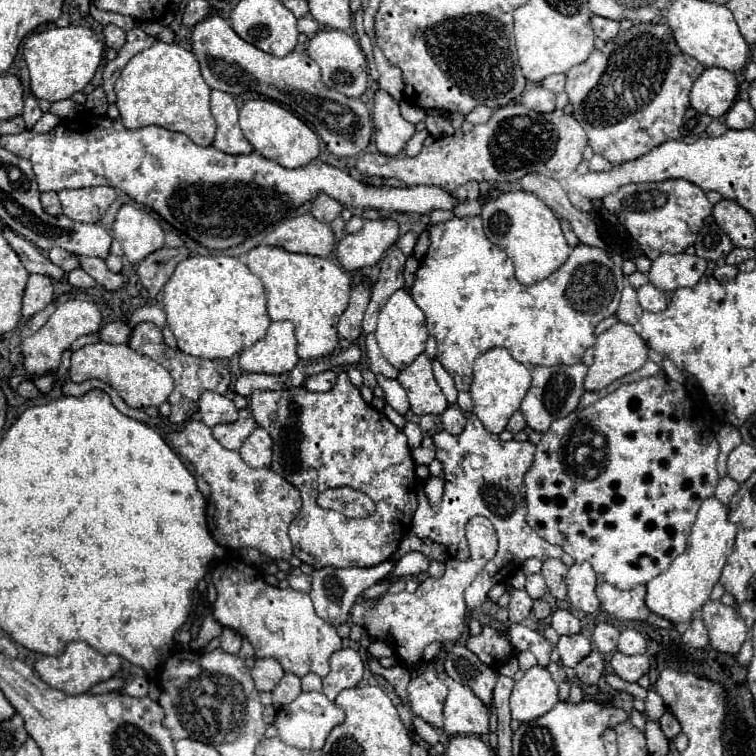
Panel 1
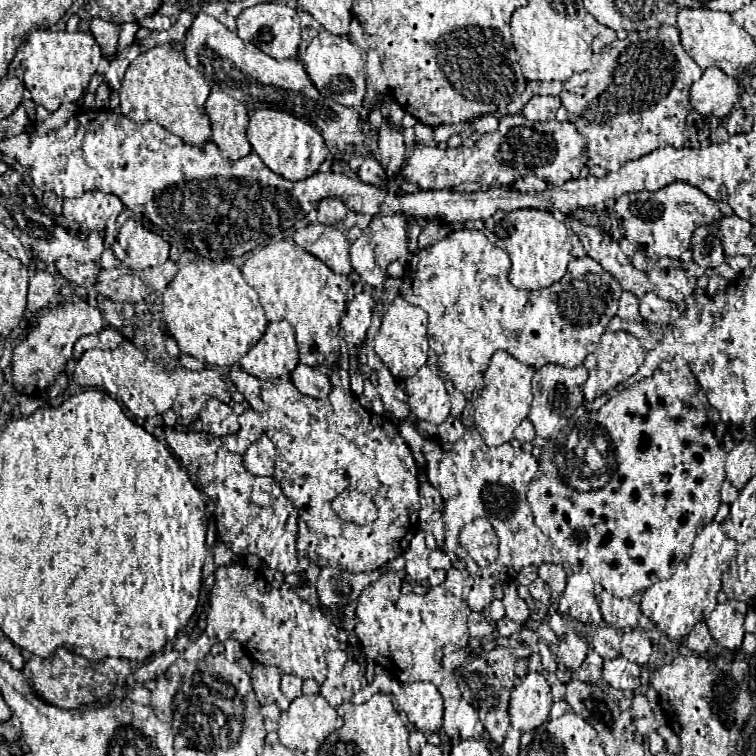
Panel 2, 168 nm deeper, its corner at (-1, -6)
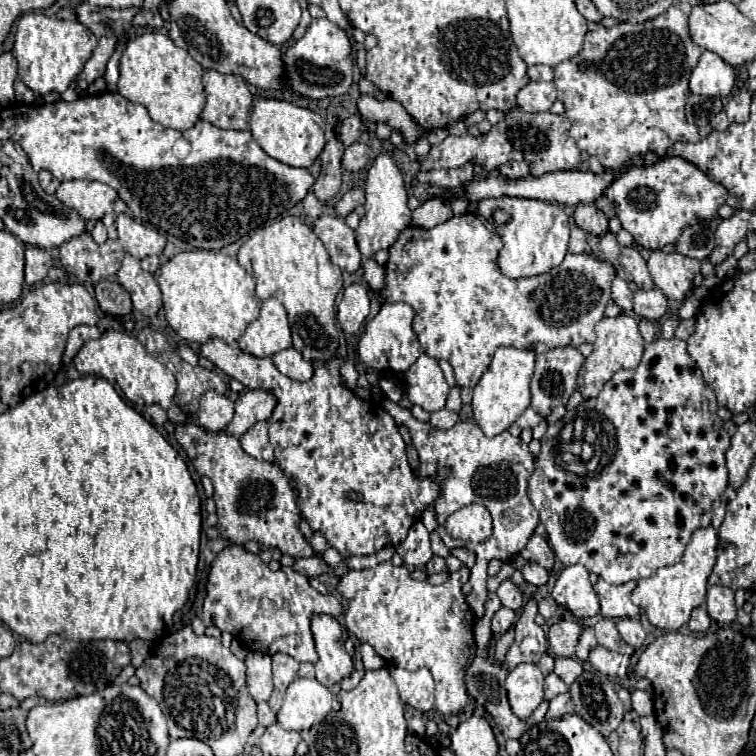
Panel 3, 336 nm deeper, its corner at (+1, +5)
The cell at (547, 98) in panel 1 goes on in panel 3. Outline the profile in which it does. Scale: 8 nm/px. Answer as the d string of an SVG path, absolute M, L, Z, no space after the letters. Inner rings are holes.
M534 81L518 91L518 107L528 113L550 111L554 101L556 101L556 87L552 81L550 83Z

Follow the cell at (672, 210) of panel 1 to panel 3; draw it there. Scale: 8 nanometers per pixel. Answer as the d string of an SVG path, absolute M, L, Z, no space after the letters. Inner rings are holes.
M666 157L652 167L628 169L608 189L606 197L616 205L616 215L622 227L646 249L662 249L678 241L682 231L698 221L712 221L720 205L724 205L728 191L708 179L696 165L682 157Z

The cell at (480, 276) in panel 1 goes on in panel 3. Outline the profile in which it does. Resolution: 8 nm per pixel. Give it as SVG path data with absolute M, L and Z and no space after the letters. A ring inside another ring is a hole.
M464 213L432 229L408 227L402 231L398 241L390 247L390 259L384 267L386 289L382 291L382 301L402 301L416 311L414 331L422 351L438 361L446 359L452 365L460 387L474 387L478 383L498 347L544 353L556 347L580 347L582 343L592 343L596 337L594 325L604 317L604 307L610 301L610 283L616 277L614 265L590 253L568 253L562 265L546 275L510 279L502 275L498 267L500 249L502 239L488 231L474 213Z

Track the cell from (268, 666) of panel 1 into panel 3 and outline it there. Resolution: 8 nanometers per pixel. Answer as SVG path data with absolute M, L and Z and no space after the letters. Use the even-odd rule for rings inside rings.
M250 651L246 655L246 681L248 681L248 691L254 697L256 703L268 701L272 695L272 657L266 653Z

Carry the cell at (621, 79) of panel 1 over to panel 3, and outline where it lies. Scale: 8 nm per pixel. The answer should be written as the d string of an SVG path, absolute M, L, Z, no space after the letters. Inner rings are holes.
M672 5L666 13L640 25L618 23L616 27L600 27L584 39L584 49L576 57L554 67L554 83L558 99L566 107L566 117L572 123L570 135L582 151L598 157L606 169L620 169L632 155L642 155L648 149L662 155L676 141L692 141L692 125L684 117L684 103L690 95L690 71L698 63L702 49L688 35L688 15Z

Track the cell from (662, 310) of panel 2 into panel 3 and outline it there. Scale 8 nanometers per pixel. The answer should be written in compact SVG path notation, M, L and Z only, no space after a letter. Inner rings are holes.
M648 289L648 291L636 291L634 295L634 313L638 317L656 321L666 315L668 301L660 289Z

